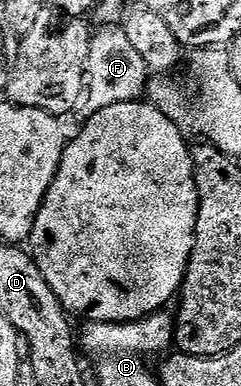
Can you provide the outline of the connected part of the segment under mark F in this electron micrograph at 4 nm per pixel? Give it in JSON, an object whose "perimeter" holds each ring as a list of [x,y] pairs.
{"perimeter":[[[108,26],[93,37],[92,45],[88,51],[88,62],[84,70],[84,95],[78,105],[81,117],[87,118],[106,110],[110,106],[119,104],[134,104],[141,99],[140,96],[149,87],[150,73],[144,59],[130,38],[126,38],[123,27]]]}

